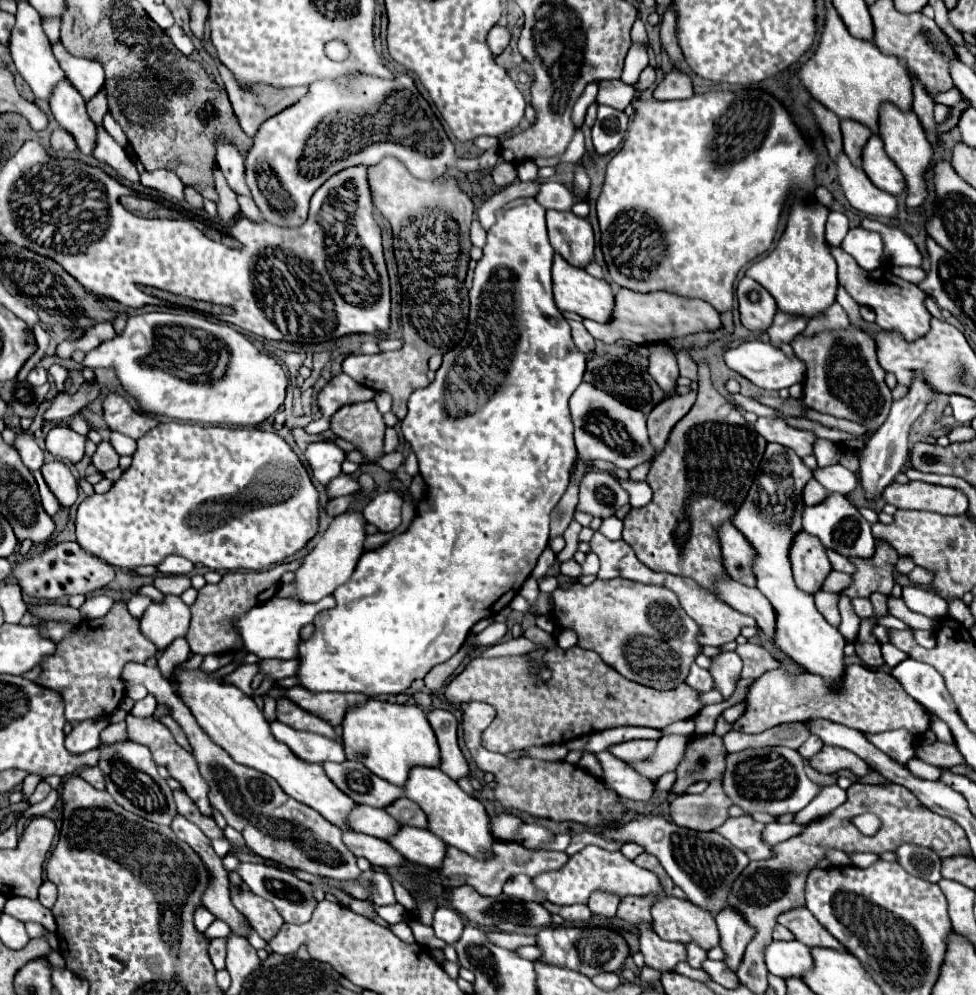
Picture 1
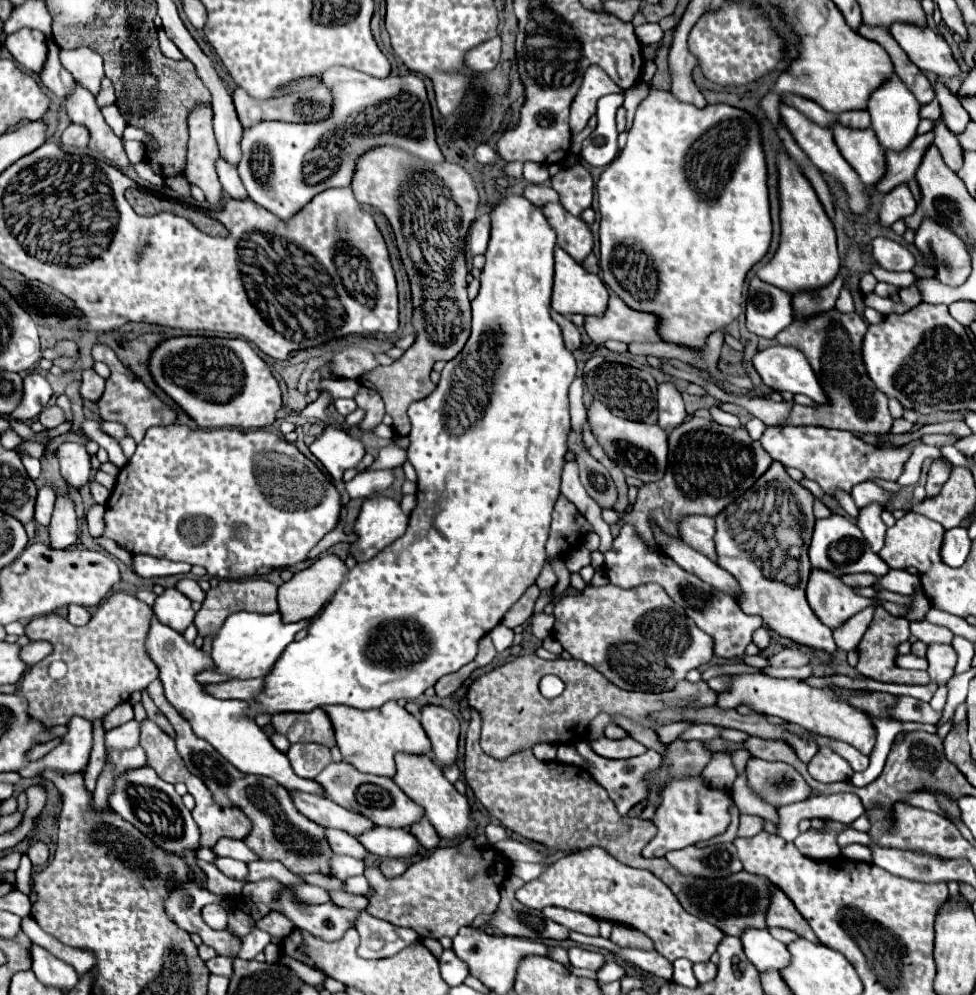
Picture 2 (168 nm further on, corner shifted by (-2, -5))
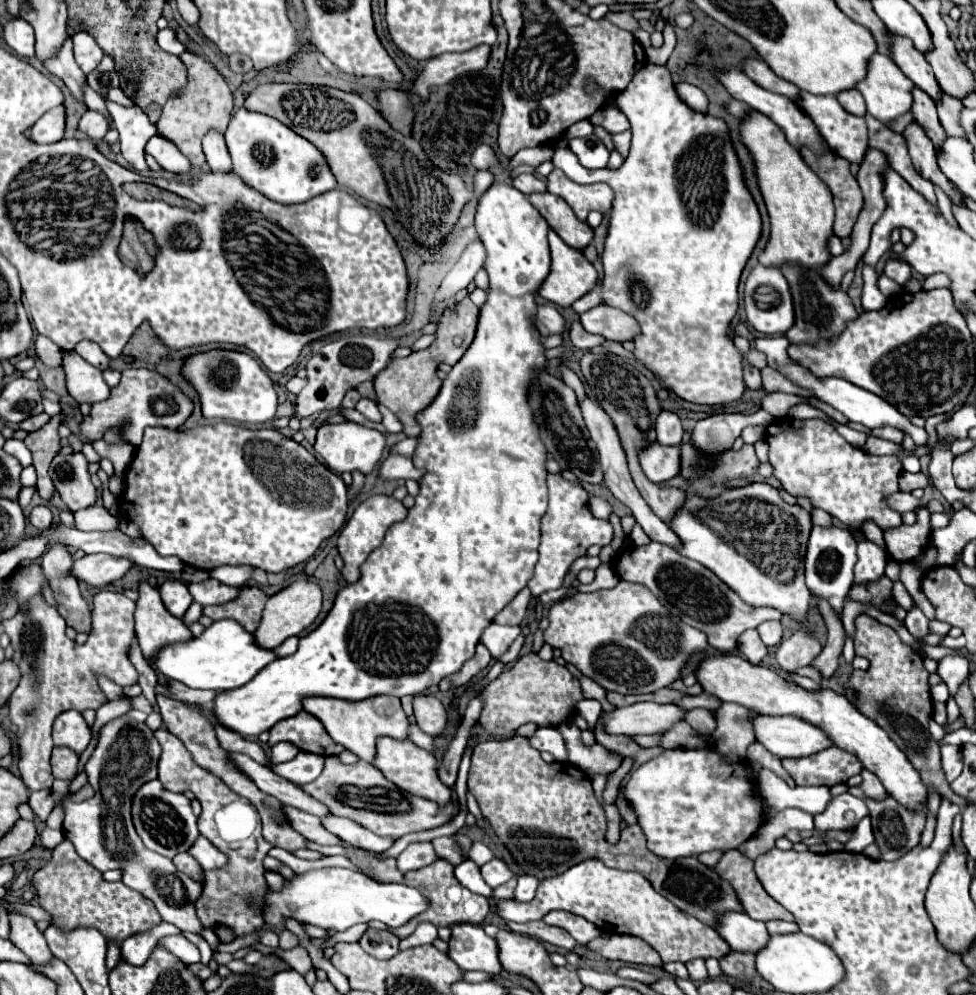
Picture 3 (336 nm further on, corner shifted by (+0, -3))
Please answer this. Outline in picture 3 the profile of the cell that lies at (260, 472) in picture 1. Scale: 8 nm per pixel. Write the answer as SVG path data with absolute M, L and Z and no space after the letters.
M216 423L194 429L148 427L144 441L124 473L124 491L118 497L122 517L136 523L142 537L160 553L180 557L202 571L220 565L252 565L278 573L304 563L320 543L332 537L346 521L344 481L310 455L300 443L276 429L244 429Z

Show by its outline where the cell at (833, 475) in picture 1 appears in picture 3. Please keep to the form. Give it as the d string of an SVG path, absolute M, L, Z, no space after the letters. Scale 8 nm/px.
M898 491L894 495L888 495L886 497L886 505L898 513L904 513L904 511L916 511L920 507L918 499L910 493L904 493L904 491Z

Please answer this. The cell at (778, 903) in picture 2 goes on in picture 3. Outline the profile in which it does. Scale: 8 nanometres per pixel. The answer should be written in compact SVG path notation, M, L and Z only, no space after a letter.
M726 851L718 865L714 867L718 875L722 875L728 883L734 883L738 897L742 899L742 907L746 915L750 915L756 921L794 921L794 915L784 909L778 901L774 901L766 889L762 889L762 883L758 881L754 873L754 863L744 857L740 851Z

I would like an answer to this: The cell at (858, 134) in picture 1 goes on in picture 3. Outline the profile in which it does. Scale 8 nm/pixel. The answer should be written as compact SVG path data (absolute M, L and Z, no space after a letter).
M844 91L842 95L838 95L838 103L852 115L858 115L858 117L866 115L864 97L858 91Z

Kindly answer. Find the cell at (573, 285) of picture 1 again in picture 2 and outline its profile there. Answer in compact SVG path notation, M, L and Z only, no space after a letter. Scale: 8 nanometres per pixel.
M554 247L556 275L552 291L552 309L562 315L602 315L608 303L608 289L602 279L588 273L564 249Z

